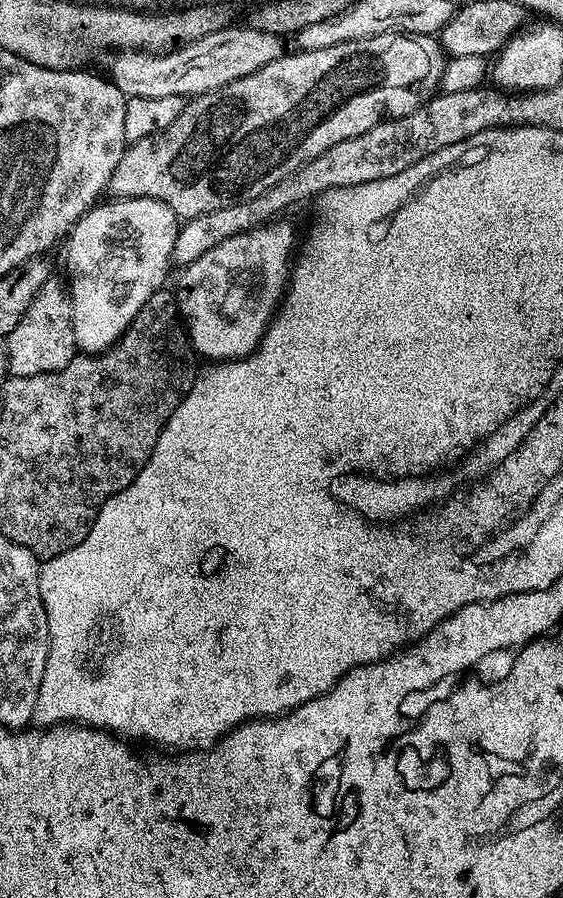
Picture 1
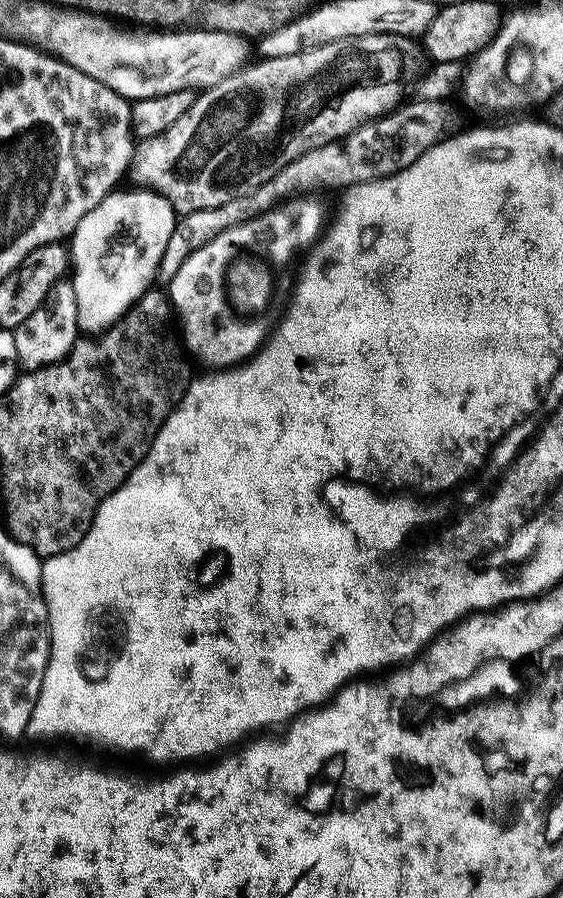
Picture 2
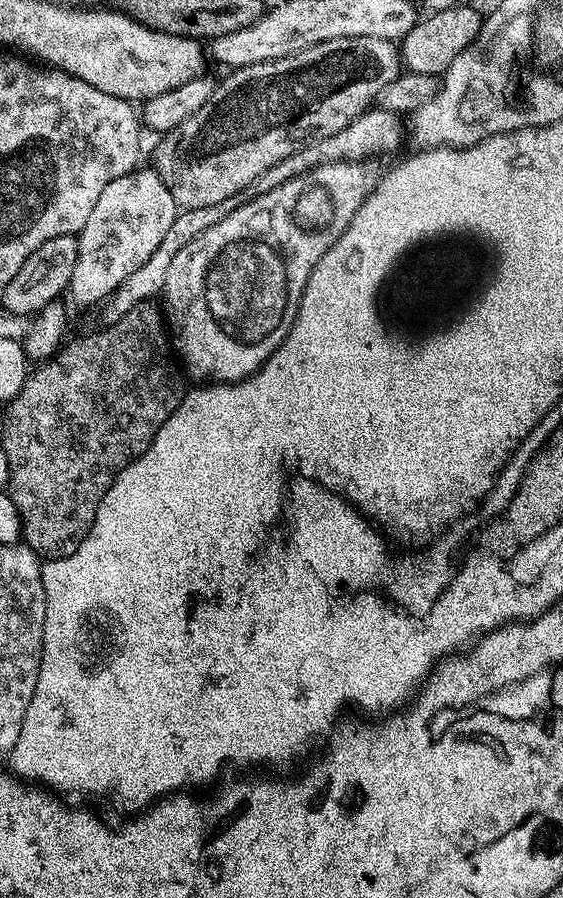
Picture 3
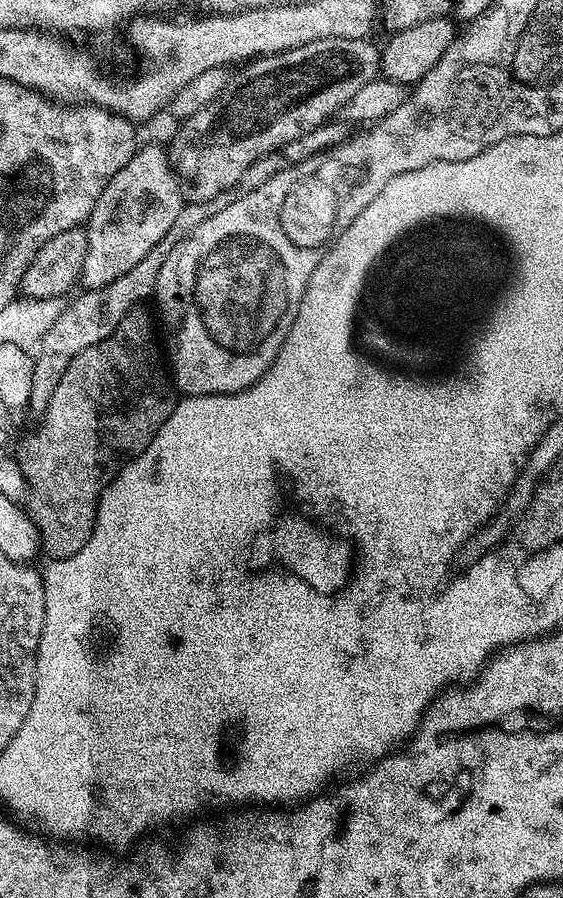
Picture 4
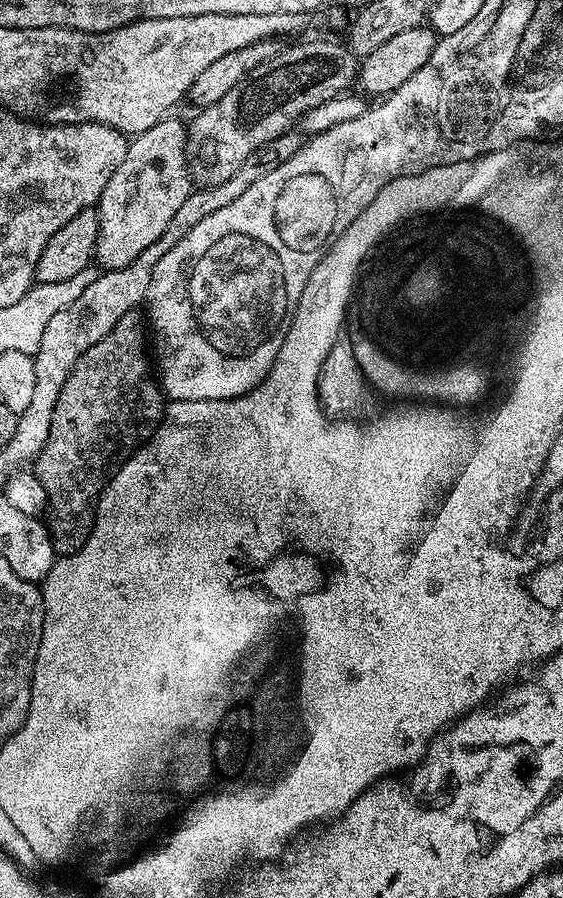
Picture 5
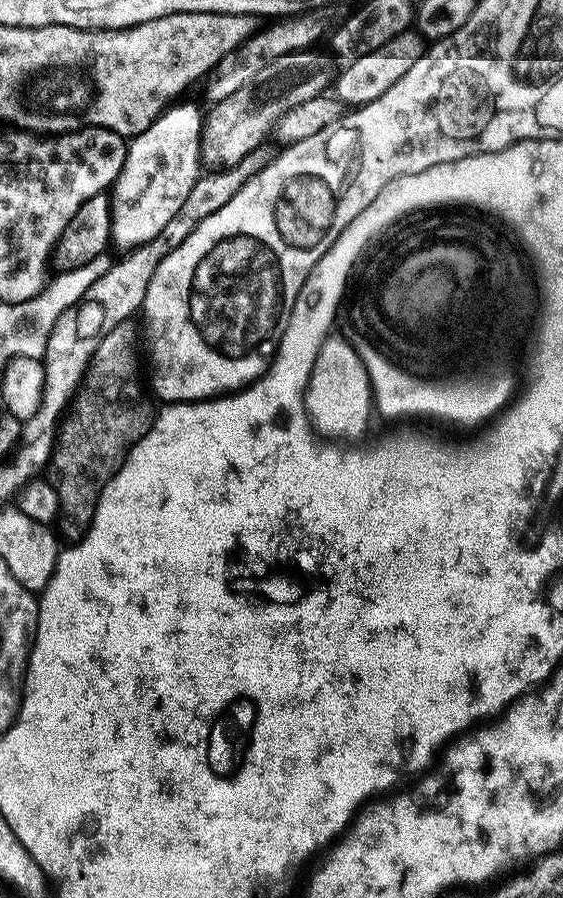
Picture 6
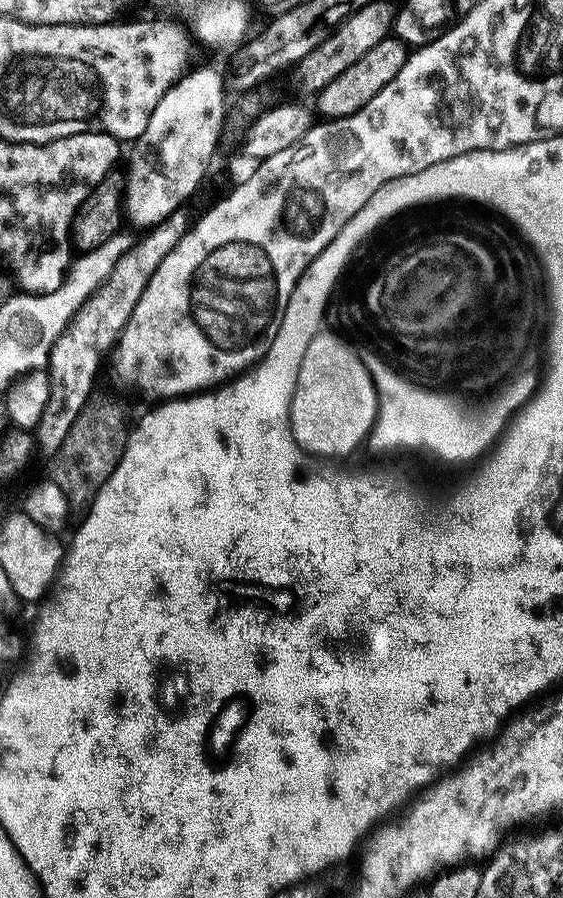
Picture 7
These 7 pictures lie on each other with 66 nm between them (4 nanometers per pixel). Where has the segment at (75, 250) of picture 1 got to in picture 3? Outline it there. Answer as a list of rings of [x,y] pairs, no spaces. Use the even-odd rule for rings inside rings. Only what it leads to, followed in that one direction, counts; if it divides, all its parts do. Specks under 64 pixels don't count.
[[[141,167],[133,170],[127,176],[114,178],[106,190],[94,202],[94,210],[90,210],[90,218],[86,218],[86,226],[78,233],[80,245],[78,246],[78,266],[74,266],[74,278],[70,285],[70,296],[73,296],[80,304],[96,304],[107,301],[108,297],[116,291],[138,266],[154,254],[159,243],[165,237],[170,226],[173,225],[178,209],[170,190],[164,185],[159,174],[151,167]]]

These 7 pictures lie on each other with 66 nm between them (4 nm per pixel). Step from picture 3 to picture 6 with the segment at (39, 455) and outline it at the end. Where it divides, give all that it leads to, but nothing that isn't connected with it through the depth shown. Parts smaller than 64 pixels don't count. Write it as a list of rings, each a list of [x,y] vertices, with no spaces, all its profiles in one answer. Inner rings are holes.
[[[115,328],[100,339],[80,391],[56,434],[56,449],[48,461],[46,480],[57,494],[59,515],[72,532],[79,533],[93,523],[102,490],[125,464],[130,446],[138,439],[136,428],[143,429],[150,420],[140,405],[139,386],[128,377],[132,372],[132,360],[128,357],[132,336],[126,329]]]

